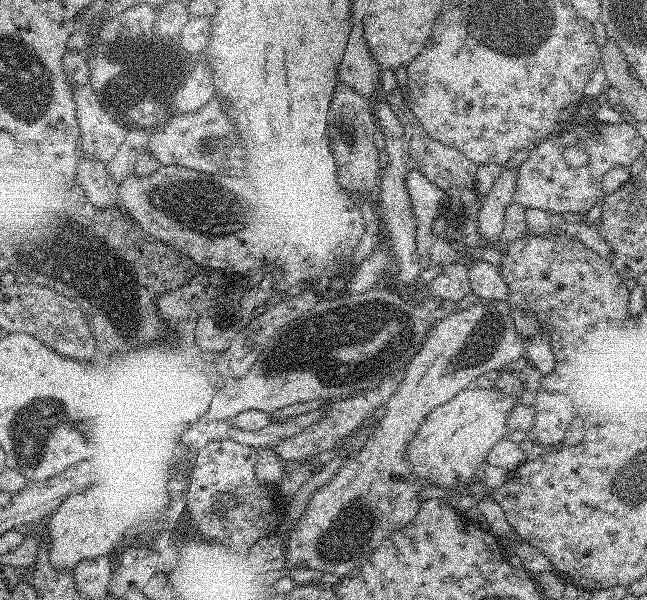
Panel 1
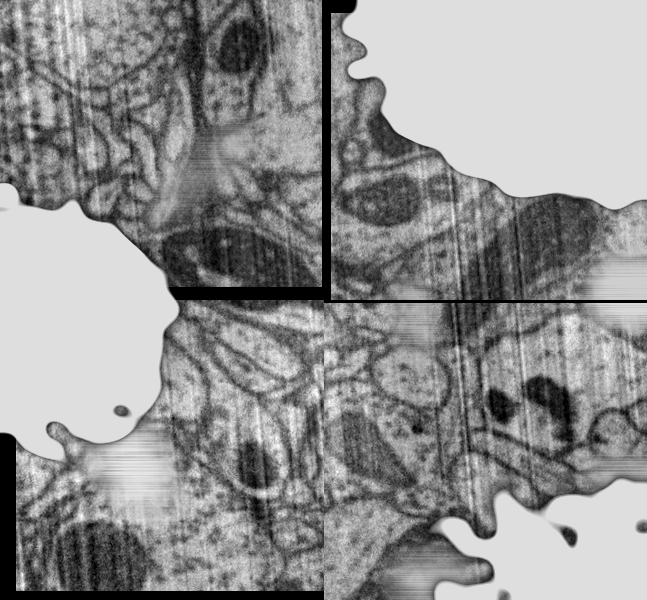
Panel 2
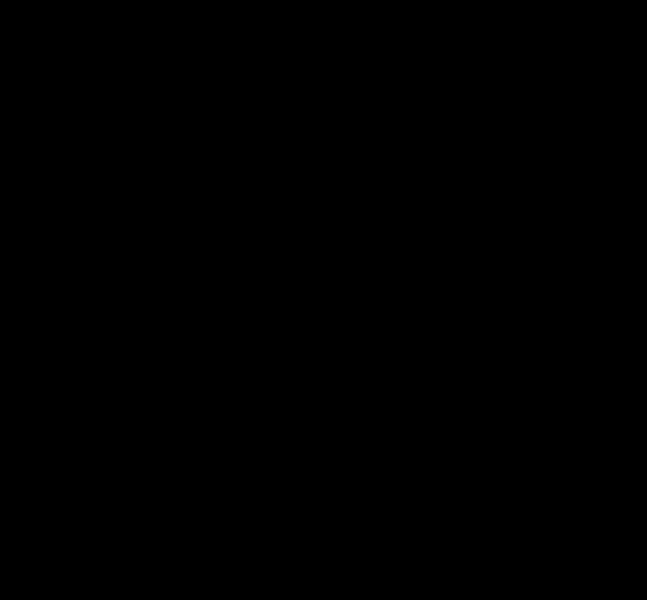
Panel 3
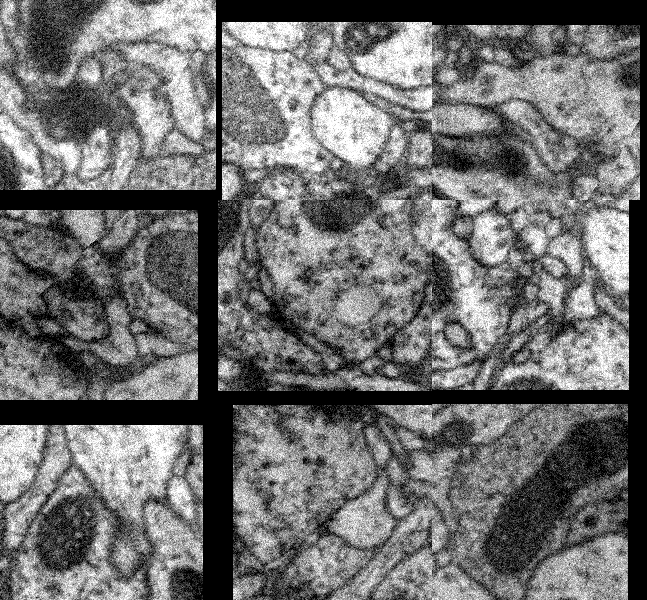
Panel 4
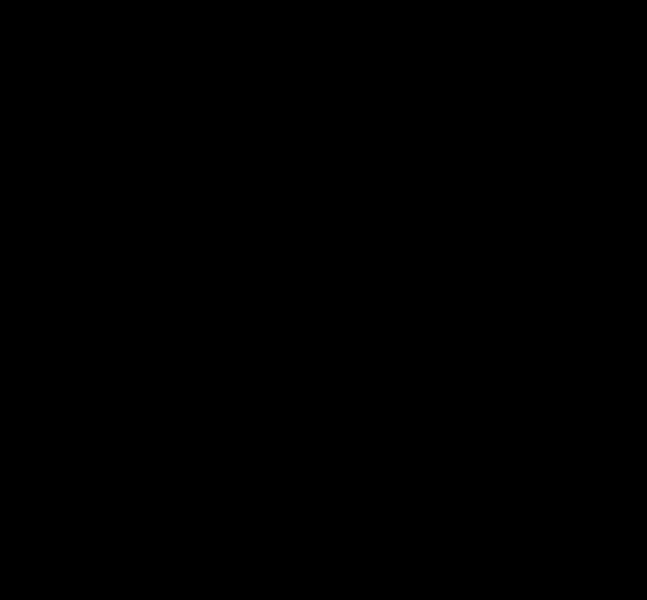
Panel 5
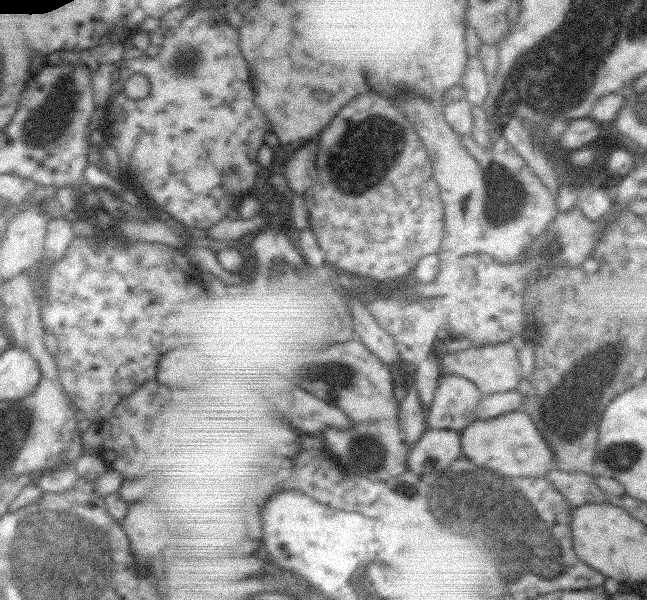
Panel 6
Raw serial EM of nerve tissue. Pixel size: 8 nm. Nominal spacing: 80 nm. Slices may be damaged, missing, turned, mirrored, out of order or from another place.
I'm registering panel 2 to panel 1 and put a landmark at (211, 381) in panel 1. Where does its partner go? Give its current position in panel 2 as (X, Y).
(384, 363)

